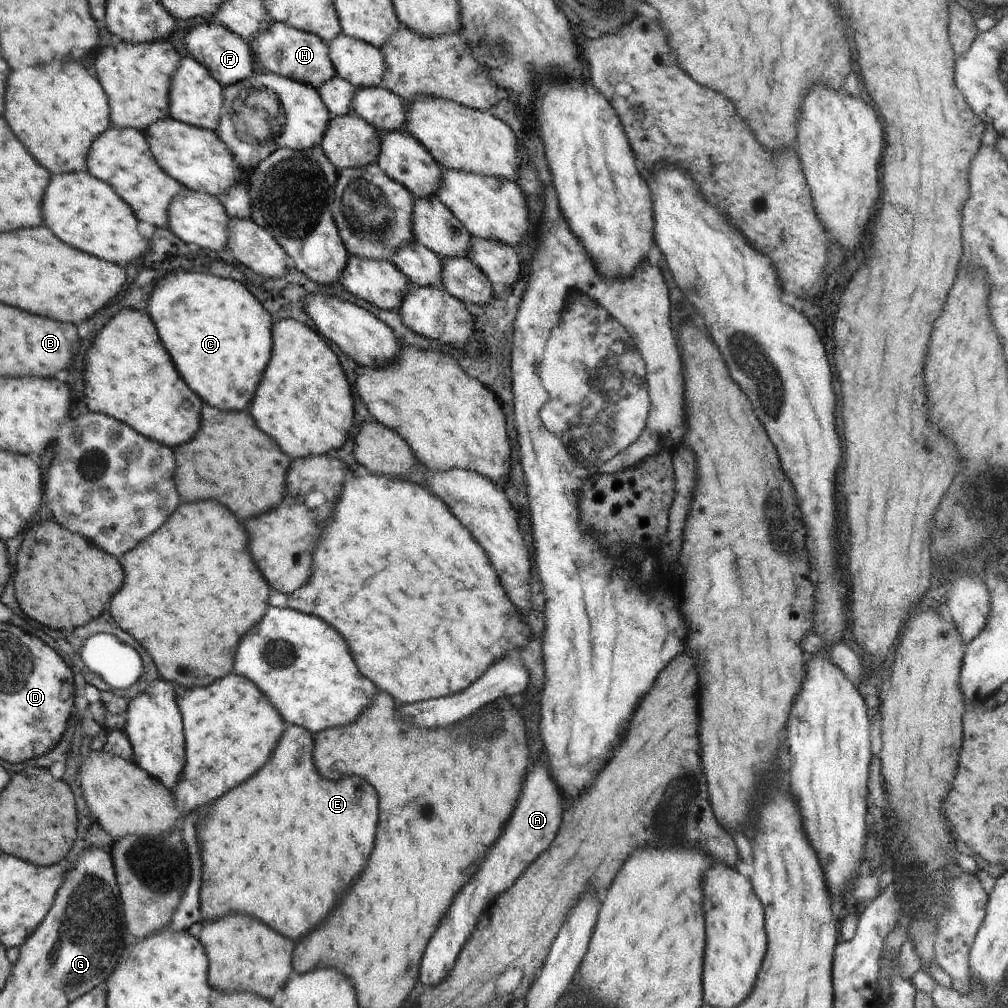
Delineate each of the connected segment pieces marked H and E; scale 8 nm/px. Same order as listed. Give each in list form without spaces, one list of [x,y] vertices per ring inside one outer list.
[[[272,21],[249,46],[258,54],[256,61],[259,70],[300,81],[313,86],[316,91],[337,74],[328,54],[328,45],[319,36],[289,27],[280,21]]]
[[[287,726],[266,768],[252,780],[240,784],[240,788],[232,788],[228,796],[216,800],[210,814],[202,820],[198,834],[202,842],[204,876],[199,901],[204,921],[242,912],[298,940],[324,922],[342,894],[360,876],[364,864],[368,864],[378,824],[376,790],[358,776],[336,782],[322,778],[312,762],[313,735],[304,727]]]

